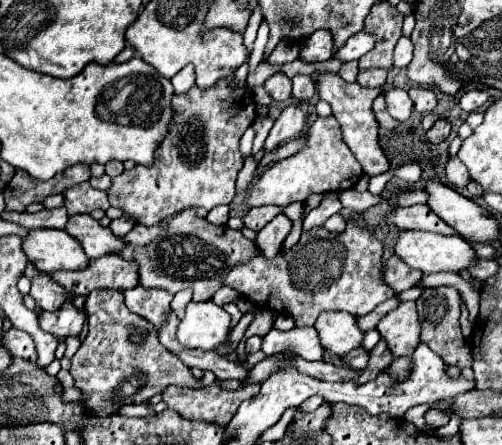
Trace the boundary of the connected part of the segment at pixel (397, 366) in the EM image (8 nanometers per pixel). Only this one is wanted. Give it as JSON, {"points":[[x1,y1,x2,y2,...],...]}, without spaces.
{"points":[[398,357,398,359,394,359,394,363,386,371,392,373,394,377,398,377,398,379,406,379,408,373,410,373,410,359,408,357]]}

